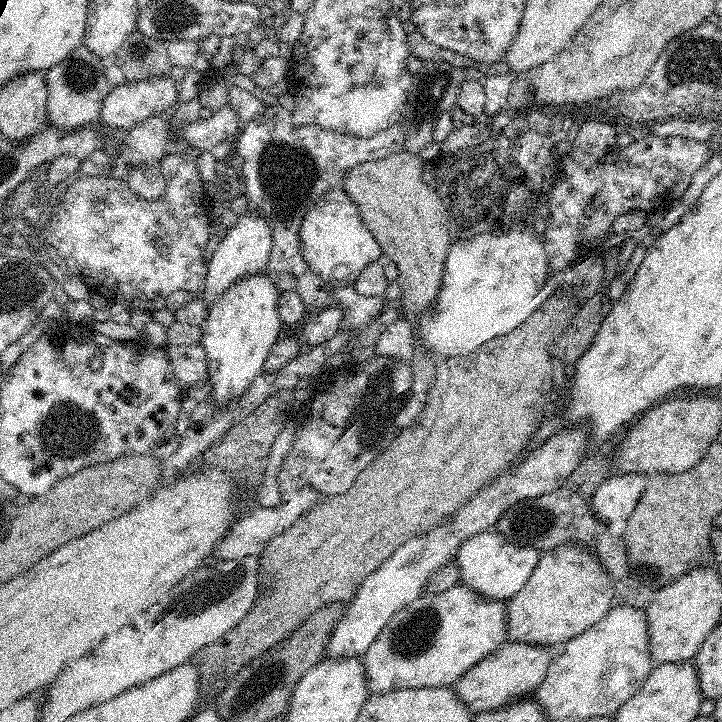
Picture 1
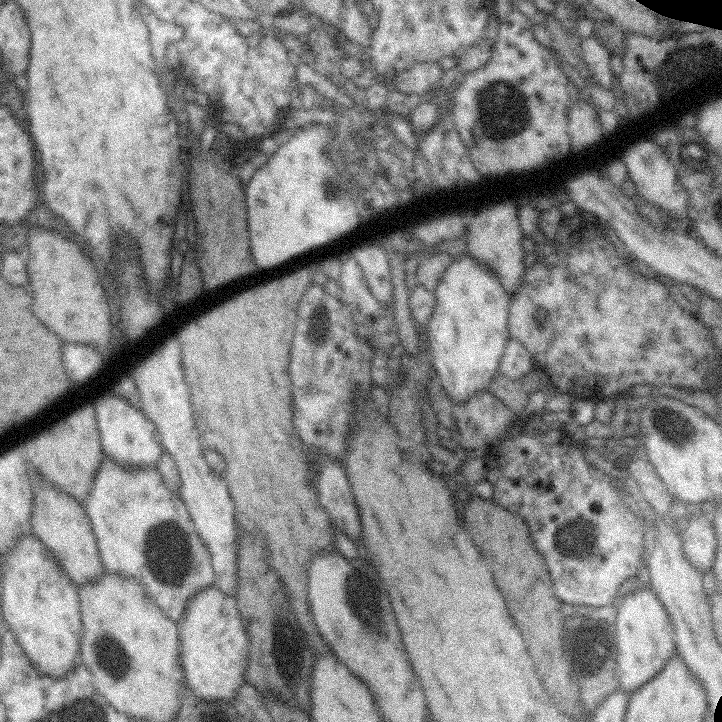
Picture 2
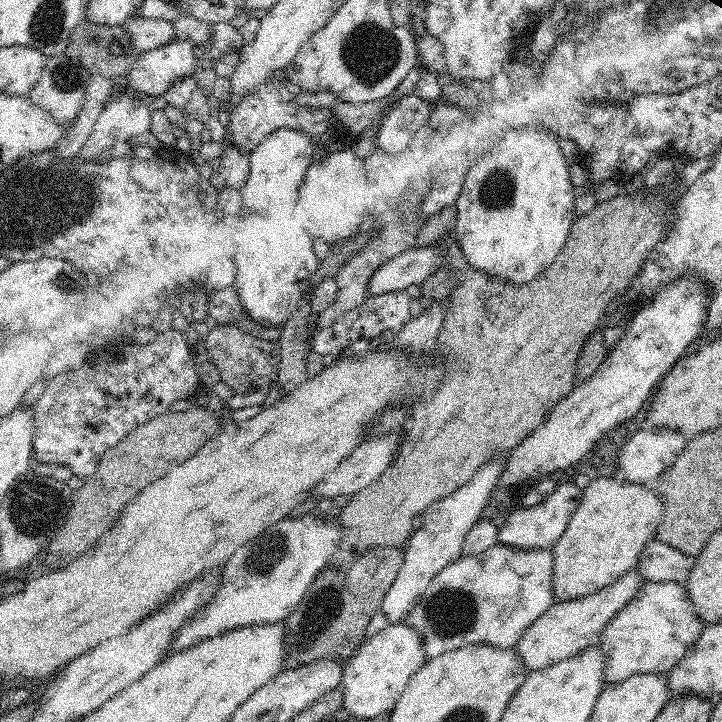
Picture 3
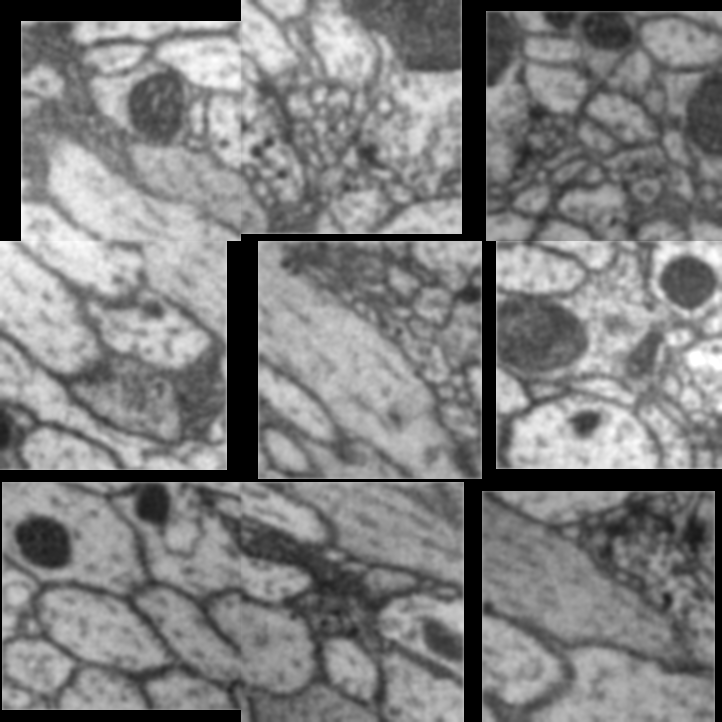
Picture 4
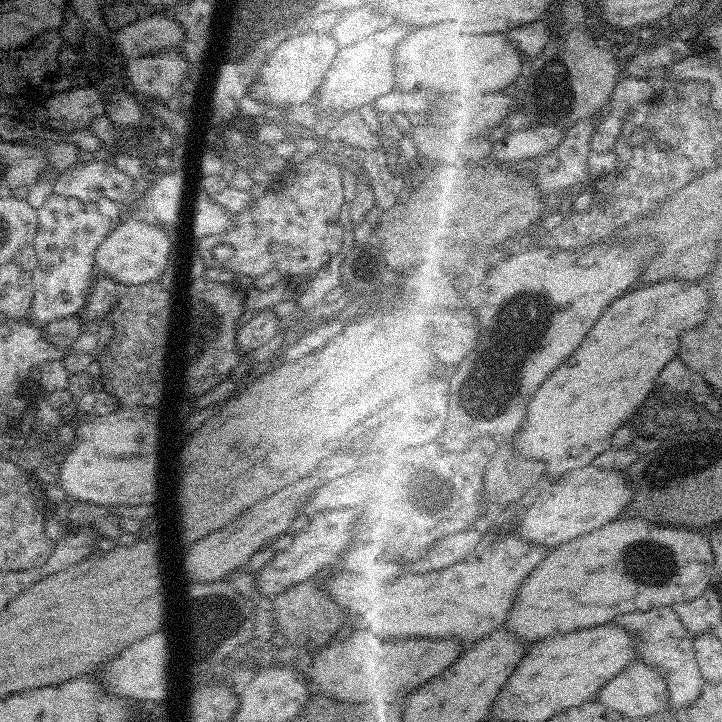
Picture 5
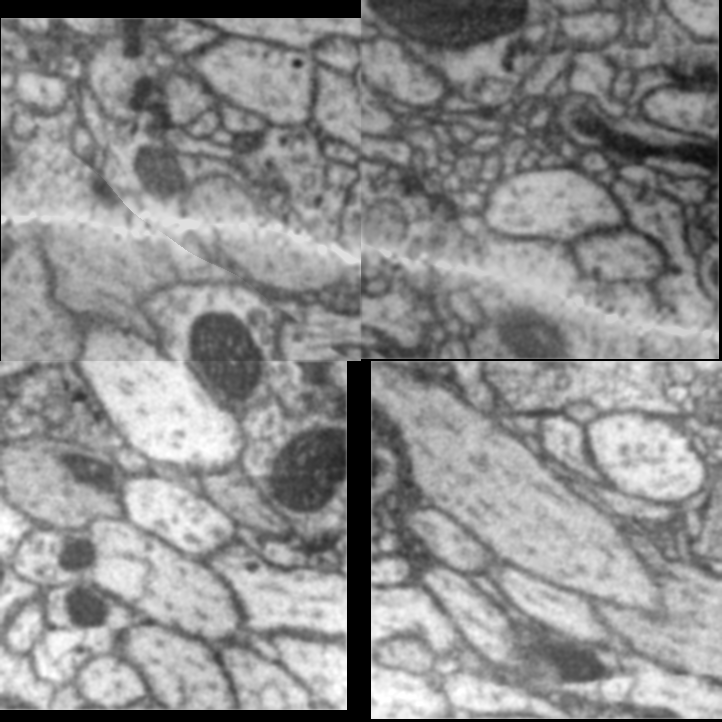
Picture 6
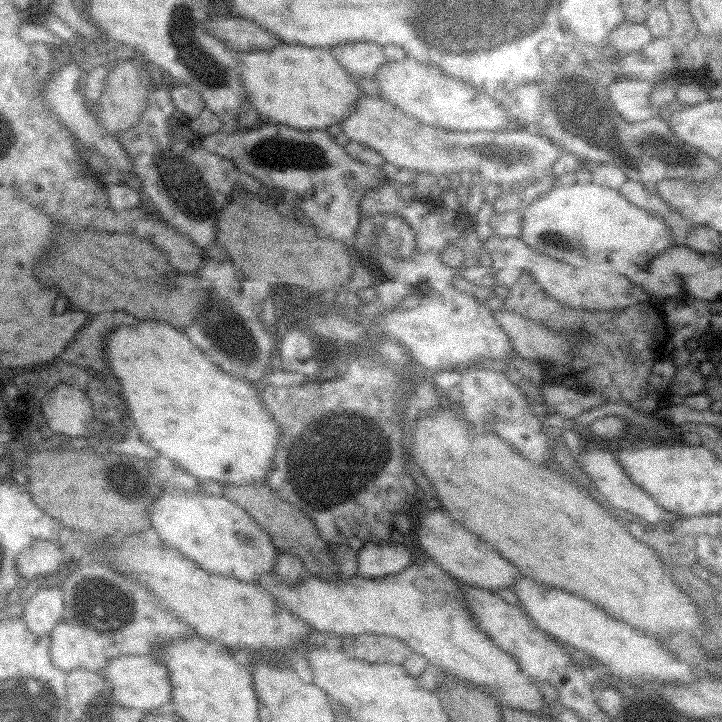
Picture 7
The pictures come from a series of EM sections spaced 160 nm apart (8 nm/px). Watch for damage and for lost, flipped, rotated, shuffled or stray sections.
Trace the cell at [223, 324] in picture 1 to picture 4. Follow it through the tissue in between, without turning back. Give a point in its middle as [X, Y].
[454, 246]

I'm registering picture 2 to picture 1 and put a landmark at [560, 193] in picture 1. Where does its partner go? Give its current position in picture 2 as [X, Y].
[274, 123]

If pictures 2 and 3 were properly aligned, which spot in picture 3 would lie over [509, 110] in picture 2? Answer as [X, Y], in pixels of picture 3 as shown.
[358, 56]

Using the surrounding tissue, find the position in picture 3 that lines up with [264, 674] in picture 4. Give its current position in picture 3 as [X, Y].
[649, 519]

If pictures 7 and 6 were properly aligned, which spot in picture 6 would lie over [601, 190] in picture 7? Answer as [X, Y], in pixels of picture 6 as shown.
[591, 173]

